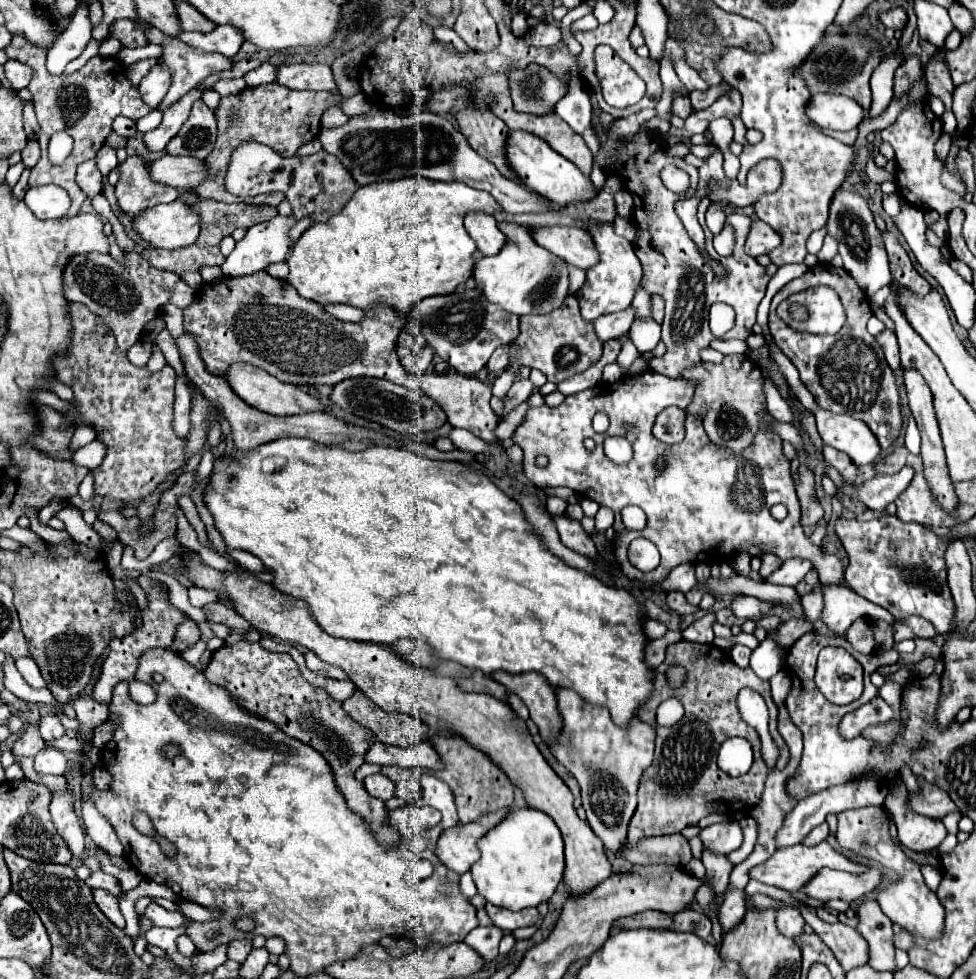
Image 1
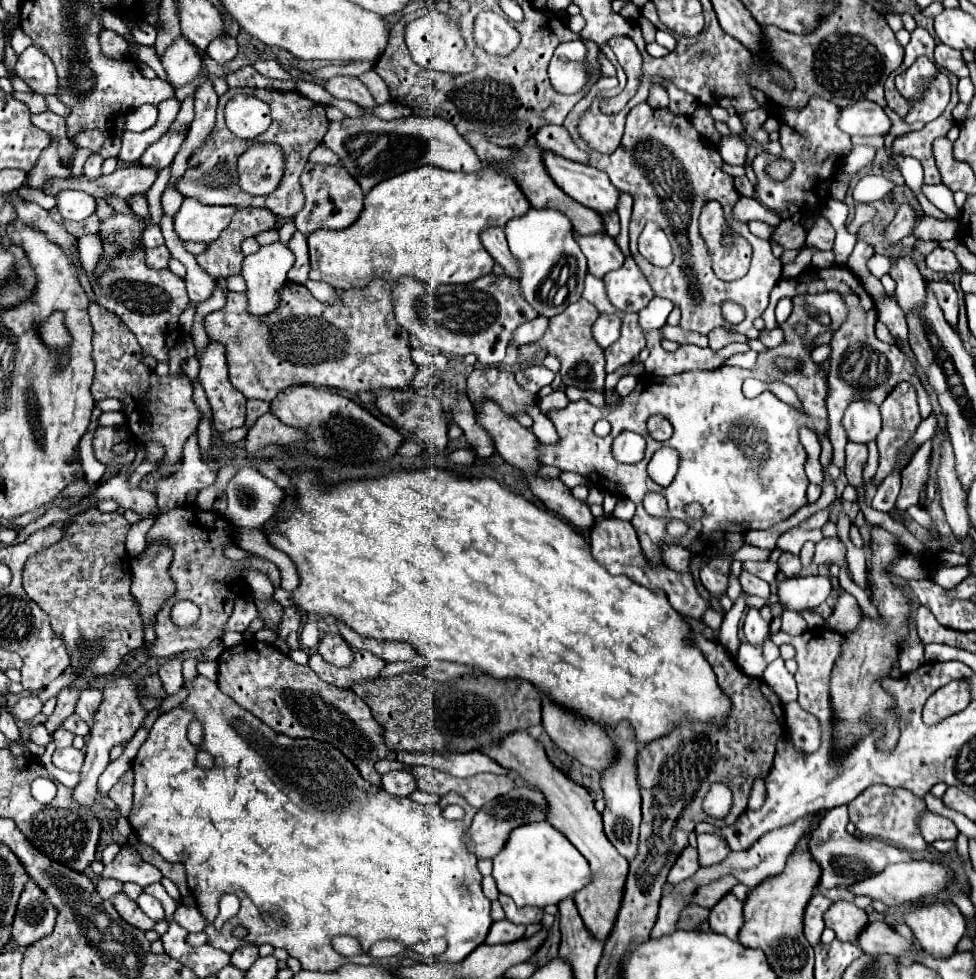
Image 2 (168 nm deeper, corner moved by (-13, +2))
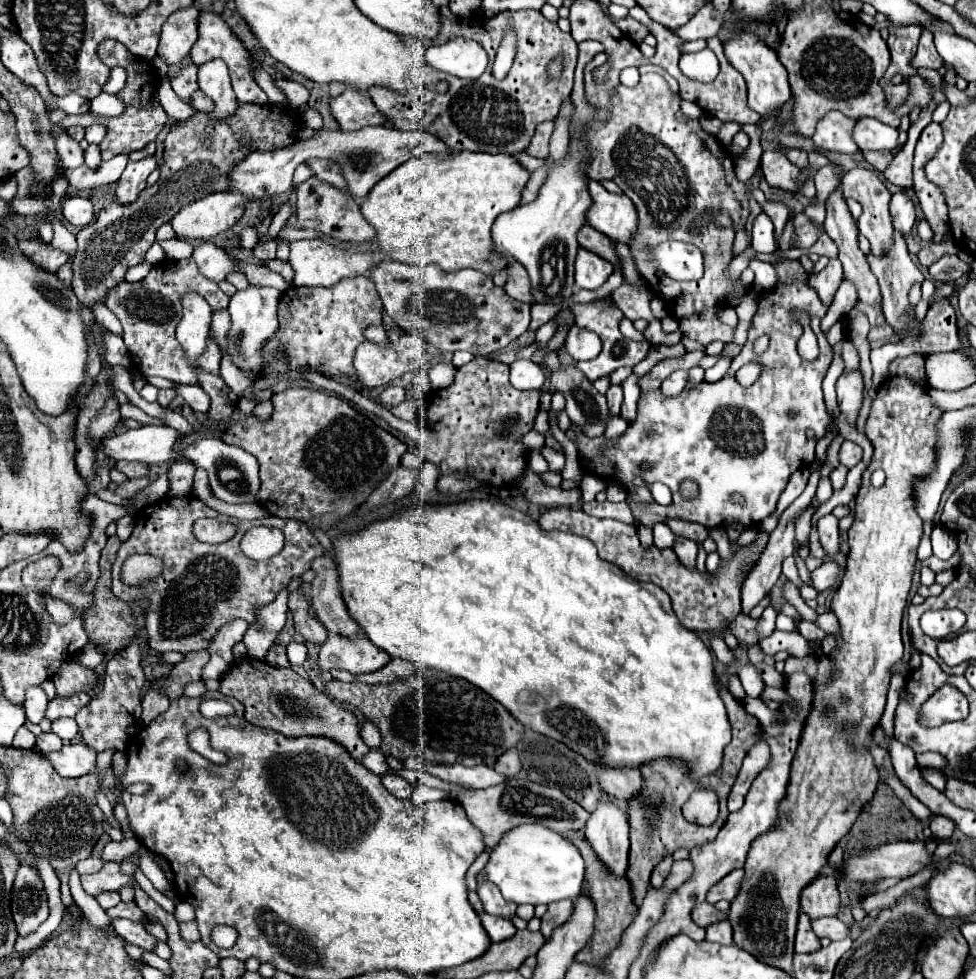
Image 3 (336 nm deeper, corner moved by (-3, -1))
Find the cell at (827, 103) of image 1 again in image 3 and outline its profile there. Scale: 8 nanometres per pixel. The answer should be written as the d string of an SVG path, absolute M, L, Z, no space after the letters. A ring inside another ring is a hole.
M857 119L853 139L861 151L895 151L899 147L897 129L875 119Z

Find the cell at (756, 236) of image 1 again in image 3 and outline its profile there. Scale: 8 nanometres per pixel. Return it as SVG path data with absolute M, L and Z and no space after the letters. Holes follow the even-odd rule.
M797 213L793 217L795 231L797 231L797 247L811 247L825 231L821 225L815 225L805 213Z

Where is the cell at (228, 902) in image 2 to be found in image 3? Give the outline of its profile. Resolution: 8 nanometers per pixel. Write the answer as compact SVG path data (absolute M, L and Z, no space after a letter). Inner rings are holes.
M177 903L177 909L175 909L175 919L181 923L181 921L193 921L195 919L195 911L189 903Z

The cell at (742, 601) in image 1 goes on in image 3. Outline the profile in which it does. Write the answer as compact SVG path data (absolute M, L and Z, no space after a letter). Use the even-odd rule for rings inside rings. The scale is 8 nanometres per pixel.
M827 559L821 567L817 567L813 573L811 573L811 579L813 579L813 587L821 593L821 591L827 591L829 587L835 585L837 577L839 577L839 571L841 571L841 565L835 561L835 559Z

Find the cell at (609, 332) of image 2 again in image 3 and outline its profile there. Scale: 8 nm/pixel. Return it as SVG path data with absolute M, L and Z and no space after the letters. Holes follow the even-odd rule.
M573 325L563 343L563 351L577 361L595 359L601 351L601 341L591 331L585 331L585 329L579 329Z

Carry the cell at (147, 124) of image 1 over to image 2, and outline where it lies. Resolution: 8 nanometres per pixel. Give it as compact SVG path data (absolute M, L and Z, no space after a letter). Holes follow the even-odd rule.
M139 106L127 114L125 130L143 132L157 124L157 106Z

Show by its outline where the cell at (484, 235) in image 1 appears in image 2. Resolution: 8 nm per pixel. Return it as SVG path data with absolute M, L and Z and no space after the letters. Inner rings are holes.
M493 226L493 228L483 230L481 242L483 242L485 250L493 256L493 260L505 268L509 278L519 278L519 266L515 264L515 258L511 258L507 238L505 238L505 232L501 226Z

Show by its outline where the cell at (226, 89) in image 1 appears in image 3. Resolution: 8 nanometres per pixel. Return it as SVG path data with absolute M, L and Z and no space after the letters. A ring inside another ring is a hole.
M203 11L201 19L199 19L199 39L191 49L191 59L195 65L203 65L211 59L223 59L229 67L231 73L231 83L235 89L235 95L241 103L255 103L255 105L267 105L267 95L265 91L257 85L255 77L253 77L253 55L245 49L245 45L237 39L237 35L229 29L229 25L215 13L211 11Z

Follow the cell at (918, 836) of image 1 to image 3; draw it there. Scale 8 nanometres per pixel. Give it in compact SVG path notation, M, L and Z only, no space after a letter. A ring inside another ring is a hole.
M935 815L935 817L931 819L929 827L931 827L933 837L937 837L937 839L941 839L941 841L943 841L943 839L949 839L949 837L953 835L953 831L955 831L953 819L943 817L943 815Z

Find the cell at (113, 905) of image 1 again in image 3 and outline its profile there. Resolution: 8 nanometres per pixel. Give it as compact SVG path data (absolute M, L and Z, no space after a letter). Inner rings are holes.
M113 919L113 929L117 931L117 935L123 941L133 943L145 951L153 951L157 945L157 939L153 935L149 935L141 923L133 923L127 919Z

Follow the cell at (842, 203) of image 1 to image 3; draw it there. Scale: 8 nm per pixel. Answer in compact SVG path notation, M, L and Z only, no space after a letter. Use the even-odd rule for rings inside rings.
M895 193L891 197L891 217L893 227L907 235L915 223L915 205L907 193Z

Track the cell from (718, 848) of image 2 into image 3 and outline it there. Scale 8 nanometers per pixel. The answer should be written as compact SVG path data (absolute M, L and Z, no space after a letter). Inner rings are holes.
M685 859L685 861L677 861L677 863L673 863L671 873L667 875L667 879L663 881L663 885L661 885L659 889L661 889L661 891L673 891L673 889L679 887L685 879L689 879L691 873L693 873L693 869L691 869L689 859Z

